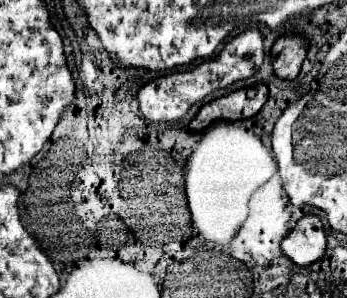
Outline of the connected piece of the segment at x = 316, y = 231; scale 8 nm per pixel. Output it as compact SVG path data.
M304 216L280 242L284 256L300 268L308 268L318 262L326 252L326 236L318 216Z

